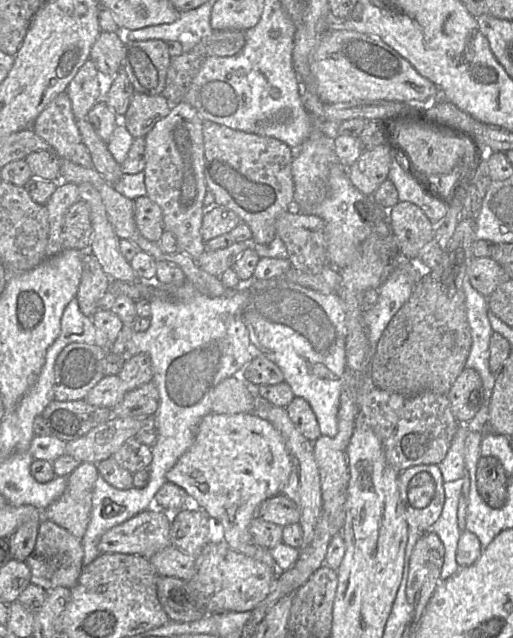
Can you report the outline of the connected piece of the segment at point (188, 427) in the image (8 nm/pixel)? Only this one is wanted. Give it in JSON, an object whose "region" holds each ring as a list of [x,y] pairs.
{"region":[[[283,276],[242,281],[228,294],[220,297],[202,294],[187,280],[181,286],[163,288],[166,298],[150,300],[150,327],[144,332],[134,331],[132,335],[138,352],[146,353],[151,358],[152,381],[160,396],[160,404],[154,414],[158,437],[152,446],[152,462],[146,468],[149,470],[150,480],[143,488],[120,490],[110,485],[102,475],[98,475],[92,495],[89,524],[81,539],[84,548],[83,566],[91,563],[100,554],[98,544],[107,530],[153,507],[156,493],[167,482],[166,473],[191,447],[200,421],[211,413],[211,395],[214,388],[226,378],[238,375],[254,358],[265,357],[281,369],[294,396],[305,399],[311,406],[321,435],[335,437],[338,433],[337,415],[346,372],[347,314],[337,293],[323,294],[288,281]]]}

